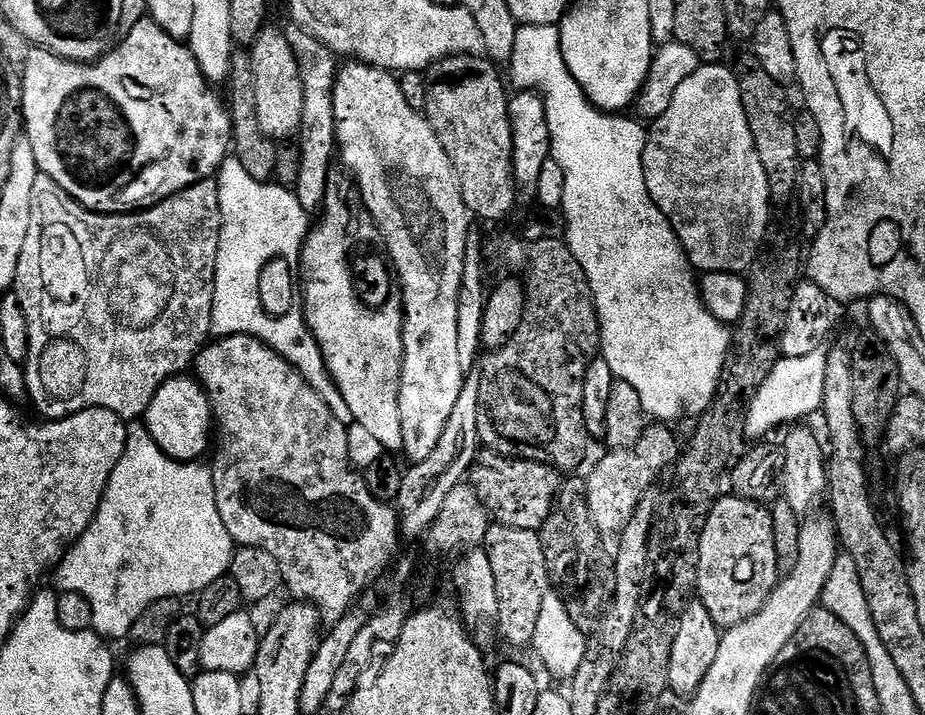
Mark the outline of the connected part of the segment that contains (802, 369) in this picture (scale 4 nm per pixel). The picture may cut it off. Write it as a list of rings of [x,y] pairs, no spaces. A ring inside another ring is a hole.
[[[824,350],[779,359],[770,376],[747,401],[746,411],[743,413],[745,437],[764,436],[783,424],[803,421],[800,419],[811,412],[819,413],[824,407],[829,359],[829,353]]]

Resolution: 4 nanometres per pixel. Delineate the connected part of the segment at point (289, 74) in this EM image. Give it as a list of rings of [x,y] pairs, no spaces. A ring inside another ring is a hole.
[[[265,26],[258,38],[250,46],[252,81],[256,95],[256,117],[263,132],[277,142],[283,142],[287,136],[295,137],[302,122],[302,110],[306,106],[304,82],[296,51],[292,49],[289,33],[280,28]]]

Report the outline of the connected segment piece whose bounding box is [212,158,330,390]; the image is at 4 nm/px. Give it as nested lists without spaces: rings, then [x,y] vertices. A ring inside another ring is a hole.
[[[229,158],[224,161],[218,173],[220,185],[220,197],[222,198],[222,210],[224,211],[224,225],[220,231],[220,261],[216,264],[216,306],[212,312],[212,331],[217,337],[238,336],[249,334],[259,336],[262,340],[270,342],[272,347],[281,354],[286,354],[293,362],[302,363],[302,371],[309,377],[317,388],[324,390],[329,387],[330,375],[325,364],[325,357],[318,347],[317,341],[300,328],[304,322],[303,317],[292,312],[289,316],[271,316],[264,309],[265,297],[261,295],[264,282],[264,272],[268,269],[271,260],[288,258],[299,253],[310,231],[308,224],[308,212],[304,209],[305,201],[295,191],[283,188],[277,182],[260,180],[250,174],[250,170],[239,158]]]

